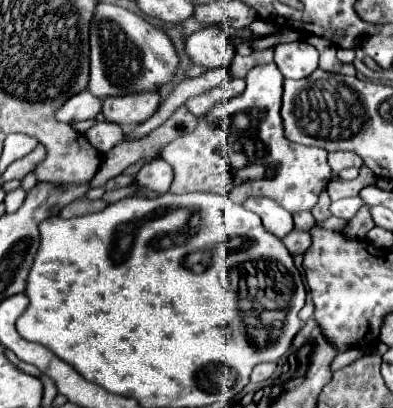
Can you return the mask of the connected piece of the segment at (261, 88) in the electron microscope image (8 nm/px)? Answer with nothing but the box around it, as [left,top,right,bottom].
[161,62,331,214]

